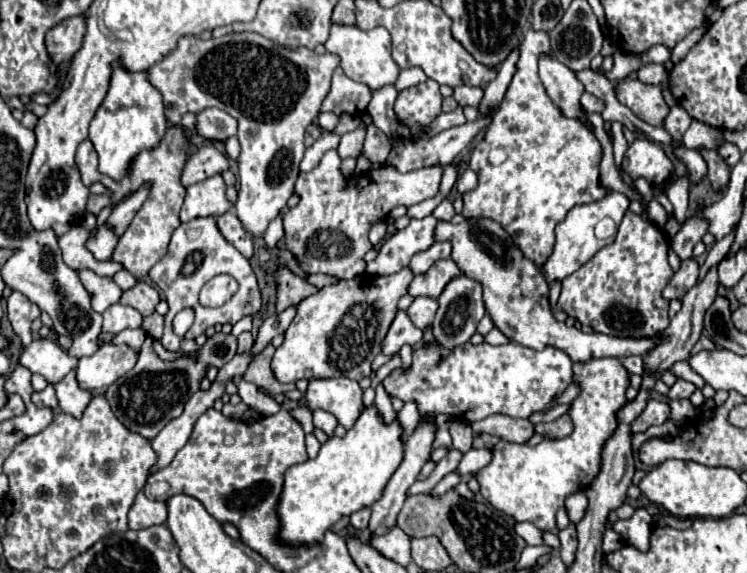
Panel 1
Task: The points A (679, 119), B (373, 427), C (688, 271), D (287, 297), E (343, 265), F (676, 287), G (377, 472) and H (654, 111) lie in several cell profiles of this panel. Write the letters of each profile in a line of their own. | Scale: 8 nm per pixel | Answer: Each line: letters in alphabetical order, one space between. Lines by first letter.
A
B G
C F
D
E
H

